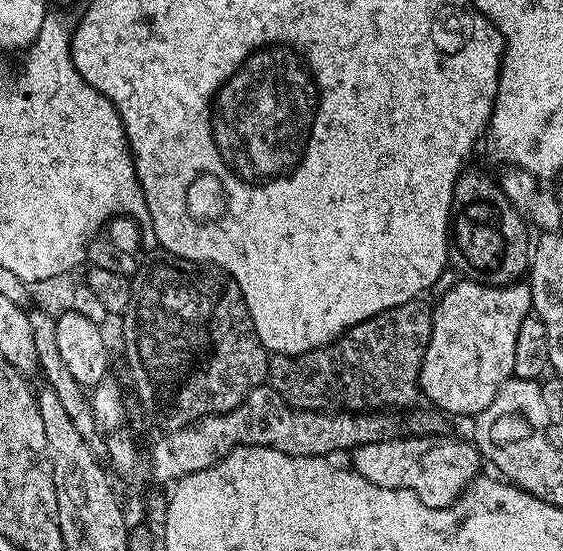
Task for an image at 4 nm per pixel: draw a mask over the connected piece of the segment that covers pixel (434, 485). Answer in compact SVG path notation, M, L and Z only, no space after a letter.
M449 434L410 435L406 439L384 437L378 443L365 443L363 447L353 448L353 470L388 489L415 491L429 507L452 507L466 491L466 486L479 478L484 460L473 442L461 443L458 439L449 439Z

